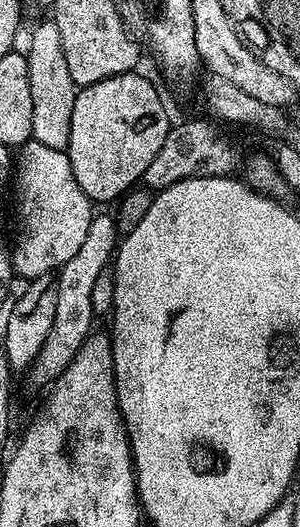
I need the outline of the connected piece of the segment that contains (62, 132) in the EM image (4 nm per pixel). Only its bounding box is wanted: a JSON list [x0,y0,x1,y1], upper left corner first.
[25,18,77,150]

